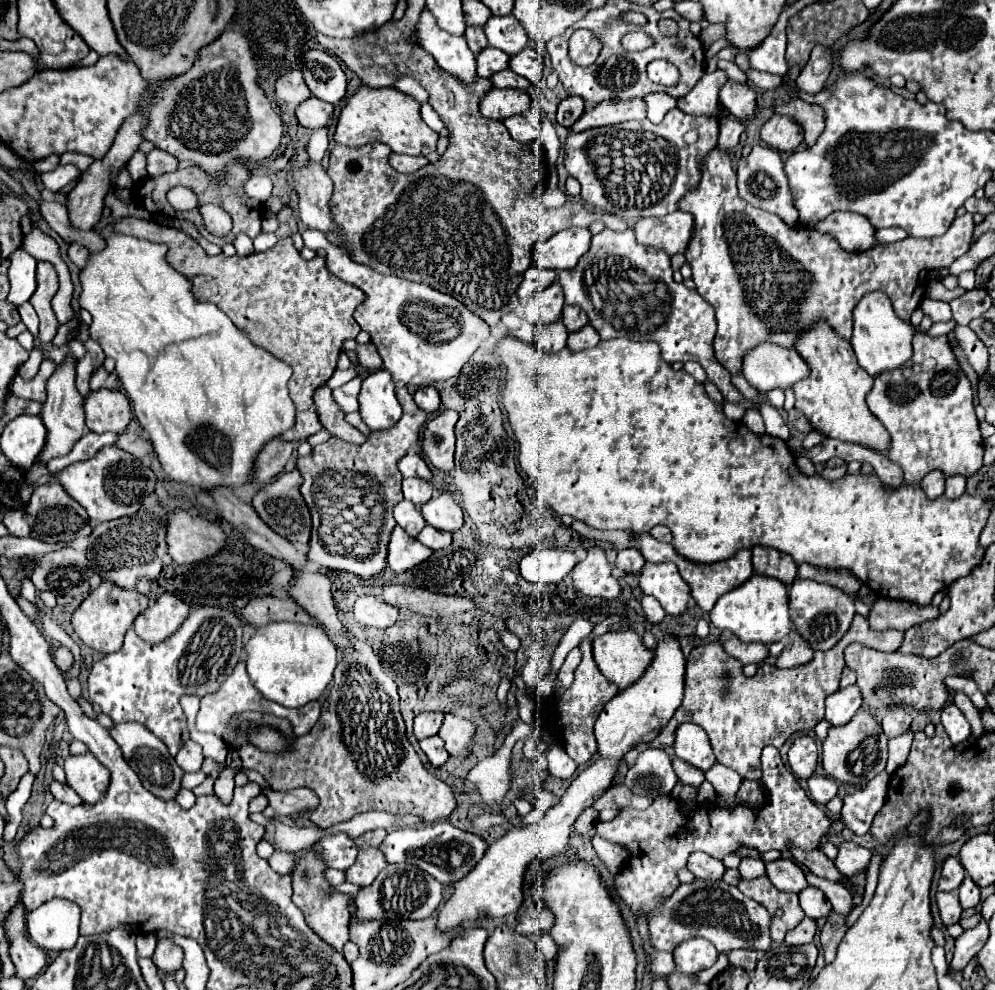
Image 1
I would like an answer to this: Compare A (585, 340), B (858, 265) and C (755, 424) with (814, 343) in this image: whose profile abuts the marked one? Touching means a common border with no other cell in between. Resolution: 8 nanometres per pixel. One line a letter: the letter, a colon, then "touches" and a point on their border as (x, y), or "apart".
A: apart
B: touches (829, 325)
C: apart

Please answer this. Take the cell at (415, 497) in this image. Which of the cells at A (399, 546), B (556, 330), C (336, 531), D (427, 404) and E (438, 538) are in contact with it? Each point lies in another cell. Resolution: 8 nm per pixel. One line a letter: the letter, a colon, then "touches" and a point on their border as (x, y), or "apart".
A: apart
B: apart
C: touches (401, 488)
D: apart
E: apart

